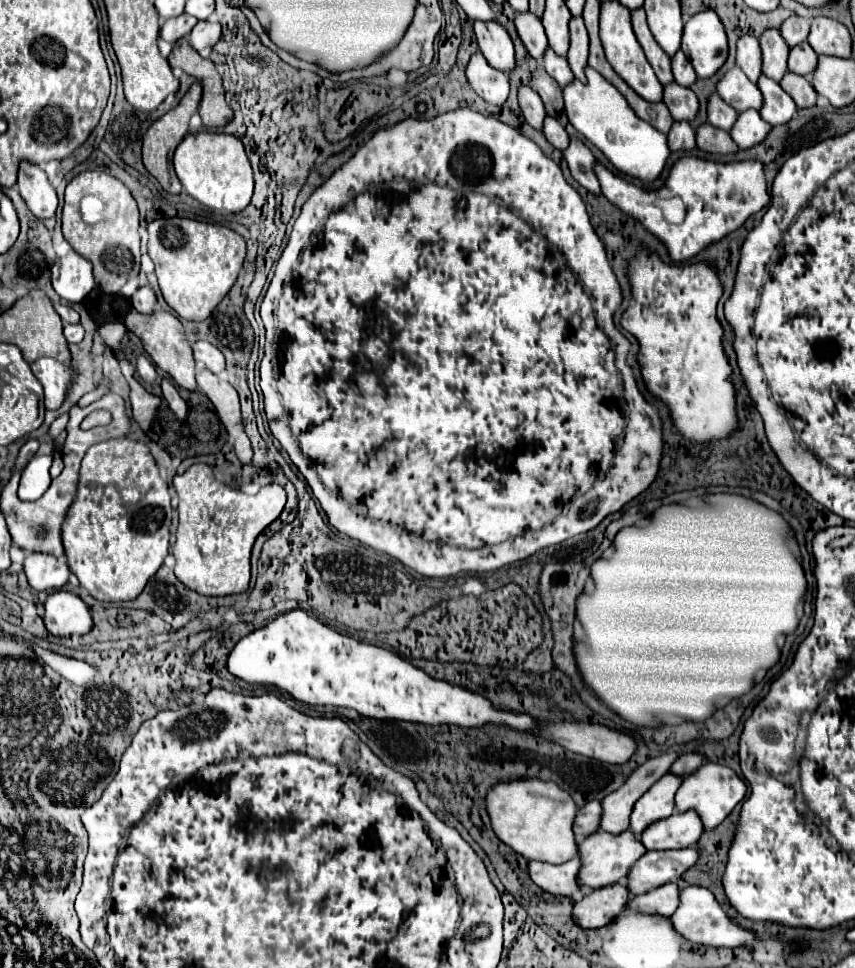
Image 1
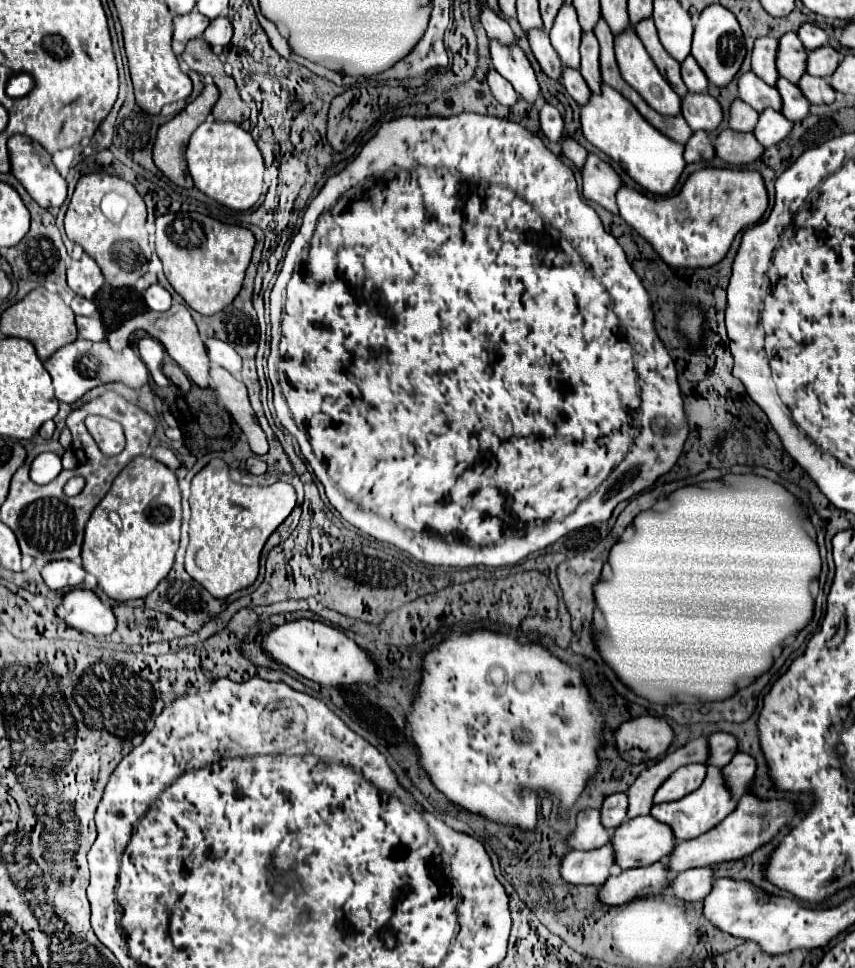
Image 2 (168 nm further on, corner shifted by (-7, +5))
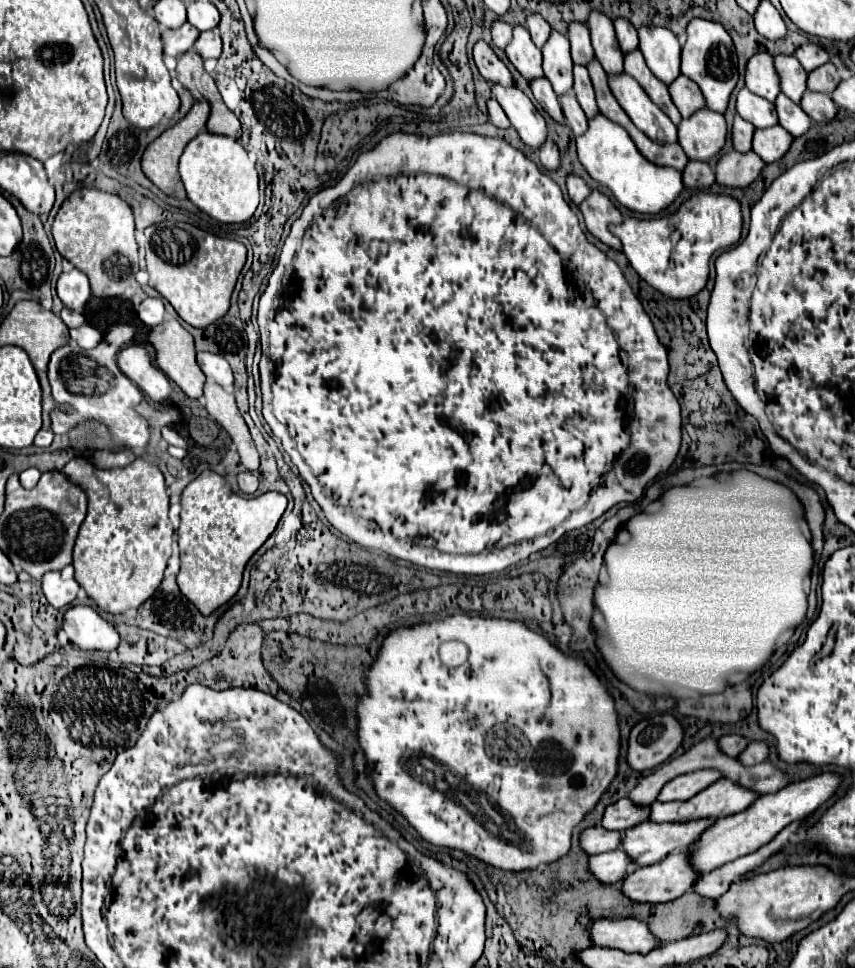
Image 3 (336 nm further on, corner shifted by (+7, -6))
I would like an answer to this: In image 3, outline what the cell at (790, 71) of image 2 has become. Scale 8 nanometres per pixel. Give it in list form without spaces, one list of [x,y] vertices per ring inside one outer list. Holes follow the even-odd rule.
[[[774,56],[774,66],[780,78],[780,90],[798,104],[806,90],[806,70],[794,56]]]

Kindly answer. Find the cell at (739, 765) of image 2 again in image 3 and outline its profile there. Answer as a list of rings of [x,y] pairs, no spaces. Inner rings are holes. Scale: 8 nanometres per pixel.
[[[750,742],[748,748],[738,756],[738,762],[744,766],[754,766],[764,762],[768,756],[768,744],[766,742]]]

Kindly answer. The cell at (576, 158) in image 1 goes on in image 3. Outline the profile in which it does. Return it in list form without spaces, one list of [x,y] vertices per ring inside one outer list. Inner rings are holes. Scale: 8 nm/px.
[[[592,190],[590,196],[578,208],[580,208],[586,228],[592,236],[596,236],[598,240],[602,240],[604,244],[608,244],[614,250],[622,248],[620,240],[612,232],[608,232],[608,224],[620,224],[622,214],[604,192]]]

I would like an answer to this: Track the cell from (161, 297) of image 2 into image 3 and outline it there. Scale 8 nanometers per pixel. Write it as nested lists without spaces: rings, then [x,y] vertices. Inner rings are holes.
[[[146,298],[138,306],[138,318],[146,326],[158,326],[164,320],[164,304],[160,298]]]

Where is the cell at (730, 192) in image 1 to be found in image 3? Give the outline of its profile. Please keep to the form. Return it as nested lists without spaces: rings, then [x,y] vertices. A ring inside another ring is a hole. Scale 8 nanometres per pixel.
[[[700,190],[684,200],[674,214],[650,220],[626,216],[622,224],[612,224],[610,232],[620,238],[622,252],[640,278],[670,298],[690,298],[706,286],[712,254],[740,240],[740,200],[730,194]]]

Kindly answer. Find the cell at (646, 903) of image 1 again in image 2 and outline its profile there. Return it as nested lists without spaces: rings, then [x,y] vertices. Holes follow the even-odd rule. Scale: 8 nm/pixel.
[[[696,867],[672,877],[672,893],[686,901],[700,901],[712,891],[712,867]]]

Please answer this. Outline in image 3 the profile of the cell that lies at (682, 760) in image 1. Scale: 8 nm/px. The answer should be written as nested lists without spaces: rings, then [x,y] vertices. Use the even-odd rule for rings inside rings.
[[[722,736],[718,740],[718,746],[722,752],[726,752],[726,756],[738,756],[748,746],[748,740],[742,736]]]

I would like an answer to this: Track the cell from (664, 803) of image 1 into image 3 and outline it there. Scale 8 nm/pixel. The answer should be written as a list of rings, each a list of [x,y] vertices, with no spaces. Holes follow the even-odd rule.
[[[698,770],[690,774],[676,776],[670,780],[658,794],[658,802],[672,802],[672,800],[690,800],[690,796],[696,796],[700,790],[710,786],[720,778],[720,772],[716,770]]]

